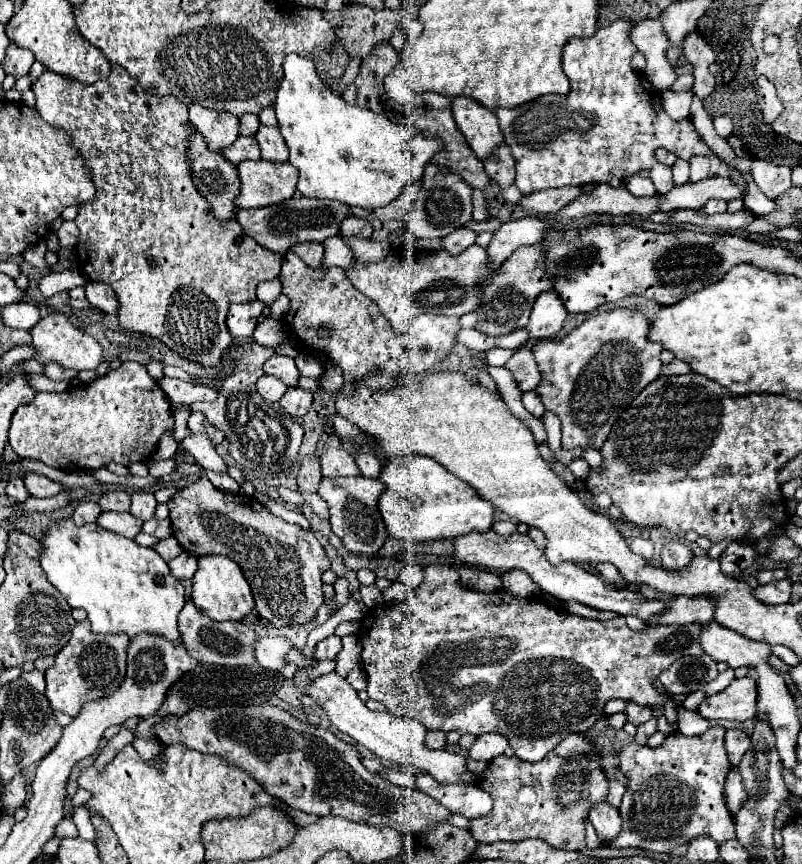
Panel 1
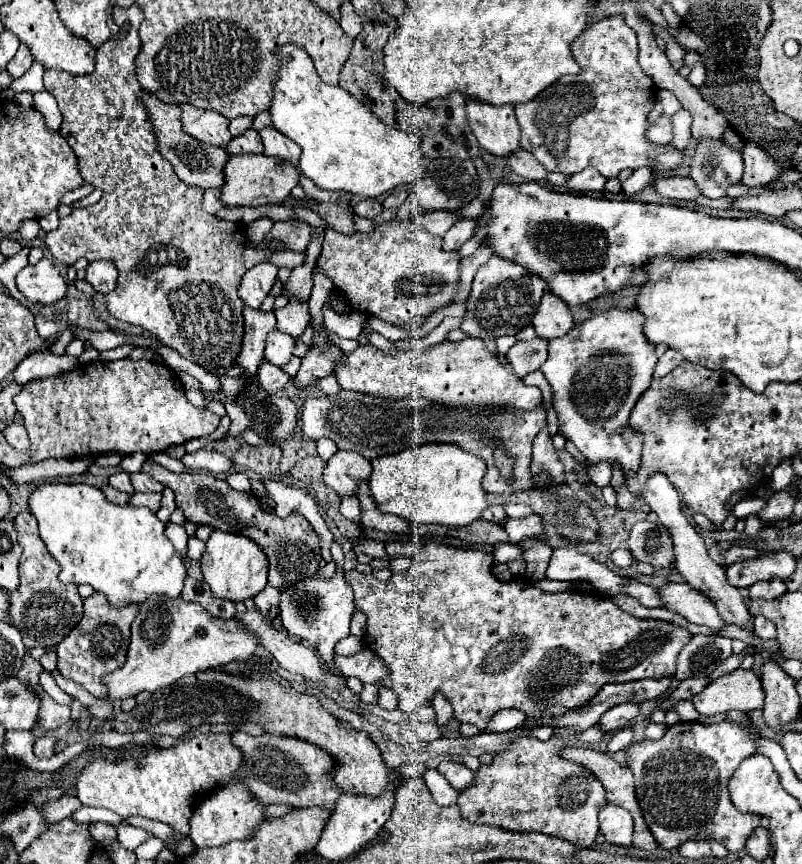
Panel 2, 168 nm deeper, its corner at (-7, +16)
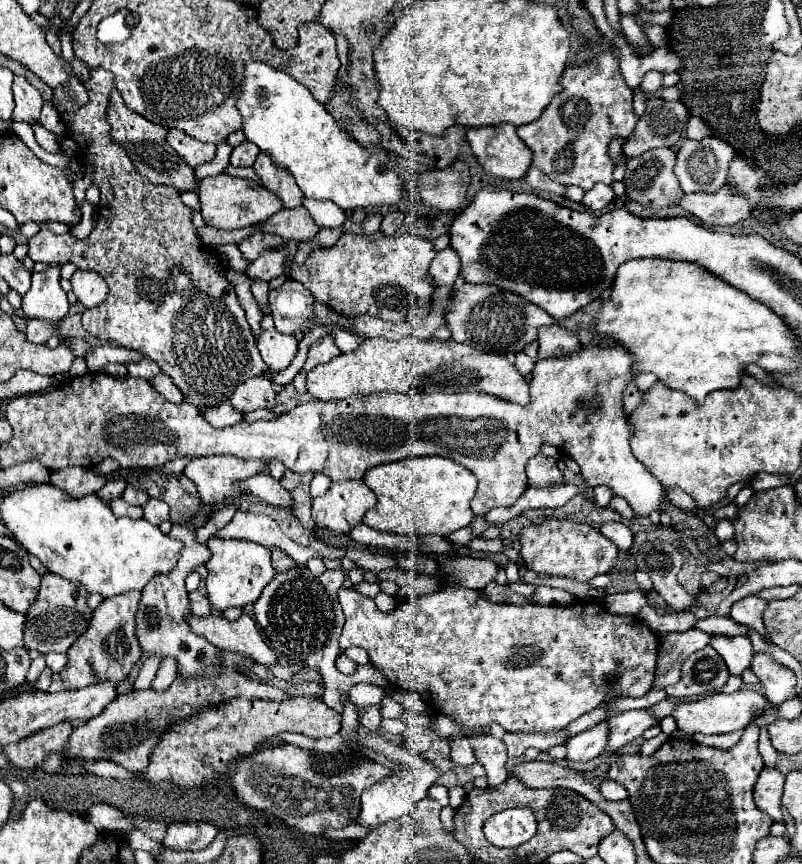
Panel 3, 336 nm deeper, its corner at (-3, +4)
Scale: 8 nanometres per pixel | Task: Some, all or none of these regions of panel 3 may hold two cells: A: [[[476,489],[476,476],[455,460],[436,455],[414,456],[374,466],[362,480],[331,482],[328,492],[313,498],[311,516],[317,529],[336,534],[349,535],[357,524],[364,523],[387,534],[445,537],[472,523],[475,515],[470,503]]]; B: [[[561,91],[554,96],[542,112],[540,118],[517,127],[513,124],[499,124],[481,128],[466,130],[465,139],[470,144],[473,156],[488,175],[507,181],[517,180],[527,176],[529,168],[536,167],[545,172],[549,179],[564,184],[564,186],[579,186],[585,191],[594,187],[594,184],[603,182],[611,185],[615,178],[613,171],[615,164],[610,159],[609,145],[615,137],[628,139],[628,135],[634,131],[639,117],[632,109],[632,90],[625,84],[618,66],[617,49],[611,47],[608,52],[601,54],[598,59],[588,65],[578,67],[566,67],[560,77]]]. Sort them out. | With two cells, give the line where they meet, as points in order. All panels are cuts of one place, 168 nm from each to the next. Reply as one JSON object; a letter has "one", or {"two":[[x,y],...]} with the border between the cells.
{"A":{"two":[[362,480],[375,495],[375,503],[361,518],[362,522]]},"B":{"two":[[517,127],[516,133],[518,137],[532,153],[533,166]]}}

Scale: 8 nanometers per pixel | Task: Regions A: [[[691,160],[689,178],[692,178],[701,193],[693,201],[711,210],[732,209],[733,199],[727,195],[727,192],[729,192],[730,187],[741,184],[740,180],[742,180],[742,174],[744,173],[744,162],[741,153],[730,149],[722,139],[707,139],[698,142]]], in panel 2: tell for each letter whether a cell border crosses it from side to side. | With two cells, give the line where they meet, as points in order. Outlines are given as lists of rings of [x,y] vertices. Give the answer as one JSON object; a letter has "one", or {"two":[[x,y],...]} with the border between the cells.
{"A":{"two":[[701,195],[714,199],[726,195]]}}

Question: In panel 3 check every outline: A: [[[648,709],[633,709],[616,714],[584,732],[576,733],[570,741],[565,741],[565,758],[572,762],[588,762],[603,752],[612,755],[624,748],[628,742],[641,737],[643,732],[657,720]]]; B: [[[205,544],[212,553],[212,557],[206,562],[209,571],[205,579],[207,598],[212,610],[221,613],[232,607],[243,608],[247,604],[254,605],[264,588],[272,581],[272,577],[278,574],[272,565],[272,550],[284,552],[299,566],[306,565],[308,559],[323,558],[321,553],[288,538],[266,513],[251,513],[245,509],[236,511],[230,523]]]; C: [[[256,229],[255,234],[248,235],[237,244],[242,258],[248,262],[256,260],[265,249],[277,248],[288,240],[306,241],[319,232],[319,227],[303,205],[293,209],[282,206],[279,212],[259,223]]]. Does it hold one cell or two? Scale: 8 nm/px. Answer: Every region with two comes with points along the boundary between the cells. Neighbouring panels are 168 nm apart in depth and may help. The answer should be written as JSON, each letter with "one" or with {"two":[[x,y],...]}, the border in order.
{"A":{"two":[[605,720],[608,732],[604,746],[605,751]]},"B":{"two":[[215,537],[248,539],[255,543],[260,543],[271,550]]},"C":{"two":[[257,231],[278,235],[284,241]]}}

